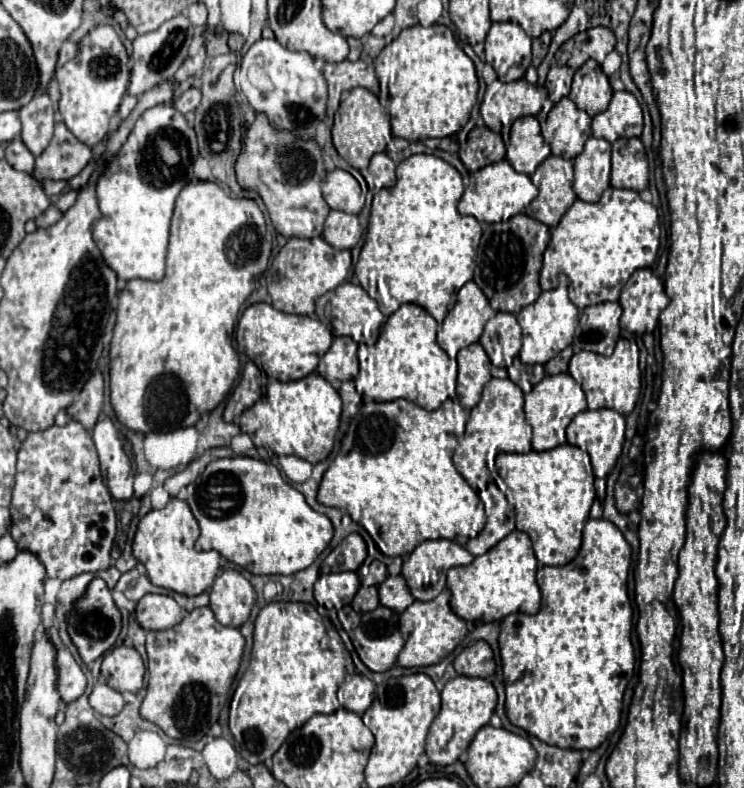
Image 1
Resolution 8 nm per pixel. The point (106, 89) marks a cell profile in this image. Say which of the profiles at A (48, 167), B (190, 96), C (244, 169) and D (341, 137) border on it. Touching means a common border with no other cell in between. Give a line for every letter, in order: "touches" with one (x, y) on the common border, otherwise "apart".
A: touches (73, 134)
B: apart
C: apart
D: apart

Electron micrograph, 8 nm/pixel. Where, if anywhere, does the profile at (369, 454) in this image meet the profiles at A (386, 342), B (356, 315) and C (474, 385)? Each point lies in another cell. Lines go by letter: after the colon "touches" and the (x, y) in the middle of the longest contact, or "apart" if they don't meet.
A: touches (410, 401)
B: apart
C: touches (462, 405)

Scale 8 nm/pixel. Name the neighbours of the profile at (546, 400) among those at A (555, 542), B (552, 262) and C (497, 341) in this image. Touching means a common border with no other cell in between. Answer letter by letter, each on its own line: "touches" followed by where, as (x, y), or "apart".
A: touches (549, 449)
B: apart
C: apart

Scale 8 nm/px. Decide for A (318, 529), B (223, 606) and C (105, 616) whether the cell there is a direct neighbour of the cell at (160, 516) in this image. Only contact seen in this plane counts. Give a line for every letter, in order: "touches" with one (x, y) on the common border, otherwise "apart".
A: touches (200, 531)
B: touches (215, 579)
C: apart

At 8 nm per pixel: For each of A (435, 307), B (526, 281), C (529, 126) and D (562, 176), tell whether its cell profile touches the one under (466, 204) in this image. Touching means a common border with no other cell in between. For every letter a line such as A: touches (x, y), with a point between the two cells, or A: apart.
A: touches (466, 215)
B: touches (505, 221)
C: touches (515, 169)
D: touches (535, 196)

